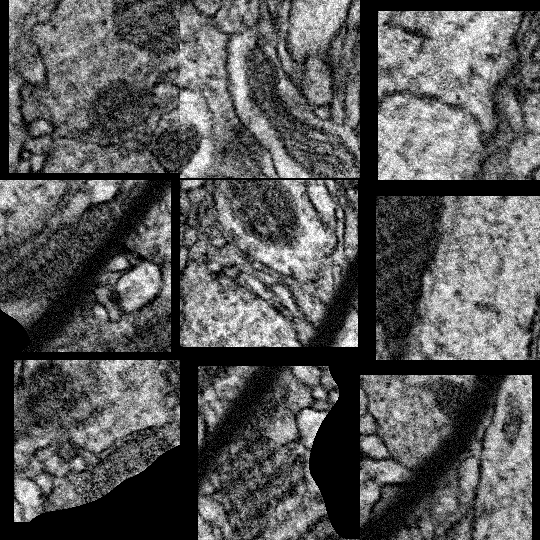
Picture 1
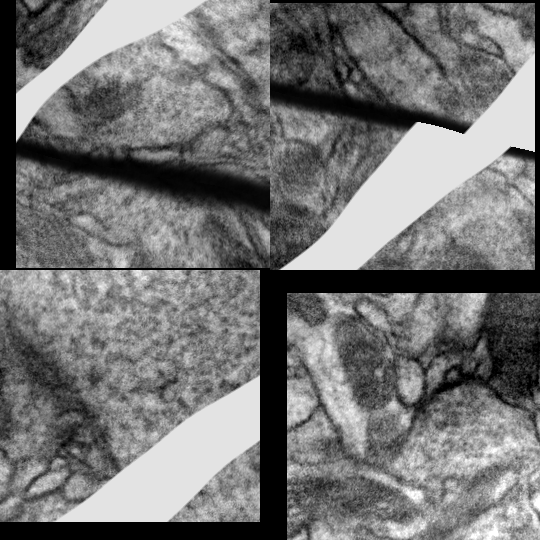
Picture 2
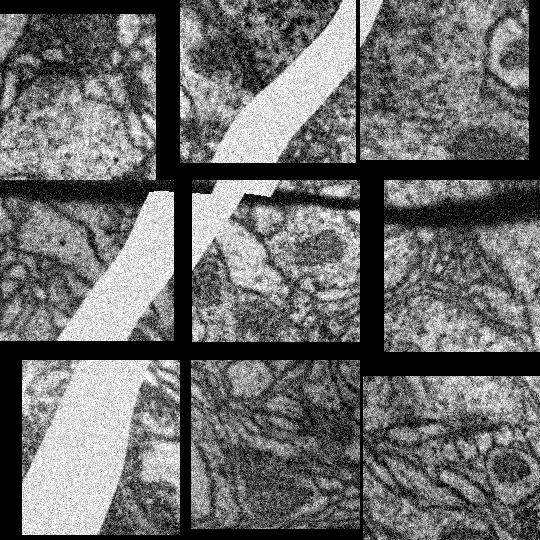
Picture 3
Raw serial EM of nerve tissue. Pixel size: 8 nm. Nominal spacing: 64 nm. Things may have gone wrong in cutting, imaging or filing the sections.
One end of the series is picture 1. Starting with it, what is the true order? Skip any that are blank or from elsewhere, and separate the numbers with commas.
1, 2, 3

